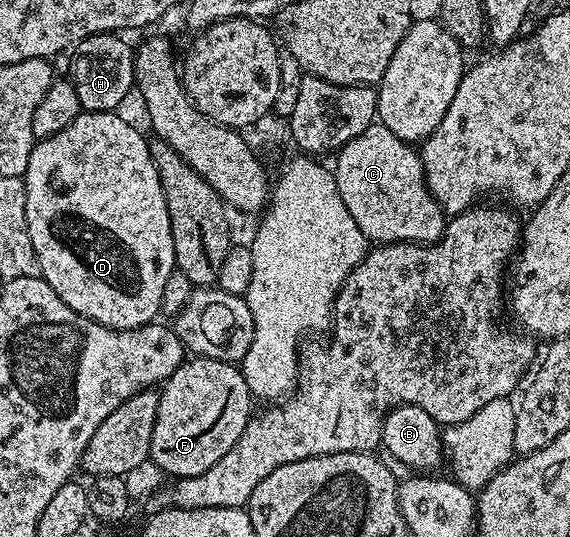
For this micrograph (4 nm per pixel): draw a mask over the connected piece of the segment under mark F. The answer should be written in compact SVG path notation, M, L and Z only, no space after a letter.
M189 358L180 364L179 369L165 379L159 392L158 417L154 421L151 460L160 466L165 476L194 477L206 473L242 437L249 419L254 414L254 400L246 385L243 370L235 363L217 359Z

